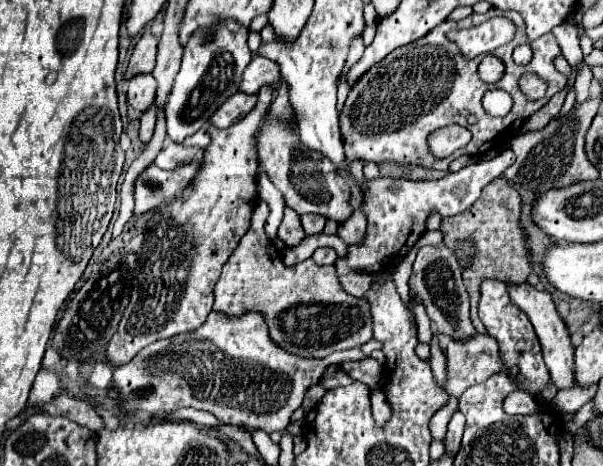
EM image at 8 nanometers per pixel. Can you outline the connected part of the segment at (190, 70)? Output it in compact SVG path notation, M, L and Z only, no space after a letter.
M227 19L225 25L215 25L211 33L211 41L207 41L207 31L199 29L193 33L183 49L183 59L181 59L181 69L175 77L173 89L169 93L167 105L165 105L165 119L167 119L167 135L175 143L183 143L185 137L197 133L227 101L231 95L239 91L239 83L243 79L245 67L251 63L253 53L247 45L249 29L239 25L233 19Z

